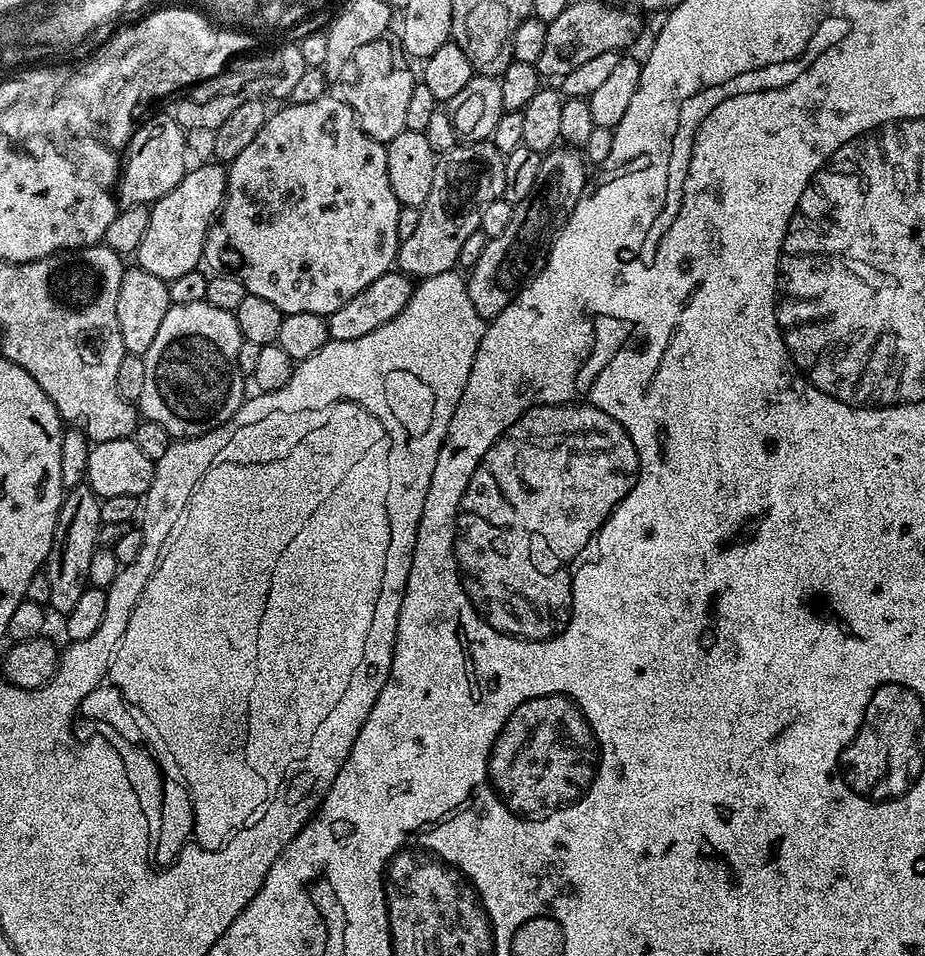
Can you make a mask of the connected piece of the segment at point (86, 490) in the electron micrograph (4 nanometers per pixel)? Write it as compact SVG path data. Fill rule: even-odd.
M87 482L76 484L64 493L64 501L54 526L54 538L50 554L44 561L42 571L50 582L50 598L47 607L59 614L66 614L74 608L78 597L89 587L90 558L100 544L100 501L96 491Z

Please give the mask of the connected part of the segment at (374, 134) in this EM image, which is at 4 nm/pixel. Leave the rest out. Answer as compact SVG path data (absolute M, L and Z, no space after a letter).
M381 38L379 40L372 40L362 45L354 54L351 67L356 68L356 77L352 80L352 89L346 93L346 99L352 112L356 115L356 123L366 133L370 134L370 138L381 142L392 140L399 132L406 129L406 109L410 102L410 94L412 93L412 85L414 77L412 72L408 69L410 63L409 57L406 55L399 43L388 41L388 38Z

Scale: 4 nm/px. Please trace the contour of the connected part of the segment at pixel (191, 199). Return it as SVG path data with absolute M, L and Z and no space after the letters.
M219 163L204 164L201 168L185 171L182 182L170 190L162 199L157 200L150 208L150 226L146 226L146 234L142 234L140 247L136 249L134 256L139 267L150 270L158 278L165 282L178 278L182 274L197 271L204 255L204 239L208 236L208 229L214 223L214 217L219 213L220 206L224 202L224 190L226 187L226 172Z

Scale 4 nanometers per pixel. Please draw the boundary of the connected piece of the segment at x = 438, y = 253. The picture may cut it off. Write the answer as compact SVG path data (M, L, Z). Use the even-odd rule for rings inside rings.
M491 139L457 142L450 150L437 155L434 182L430 182L430 194L426 194L426 202L419 207L418 226L409 237L401 239L400 248L396 251L395 267L399 271L409 278L423 278L450 272L457 267L462 242L466 242L466 238L480 227L480 209L504 195L504 157L505 153L498 151Z

